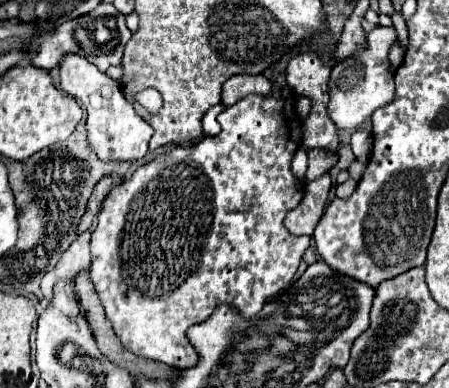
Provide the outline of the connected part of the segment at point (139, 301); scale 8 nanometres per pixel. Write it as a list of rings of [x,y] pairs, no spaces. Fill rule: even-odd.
[[[281,74],[273,80],[273,94],[269,98],[247,96],[241,102],[237,102],[235,106],[225,108],[217,116],[217,122],[221,124],[221,132],[217,136],[203,138],[191,148],[181,148],[181,146],[173,148],[171,152],[157,156],[153,162],[139,166],[129,180],[125,180],[117,188],[113,188],[109,192],[109,196],[105,198],[105,202],[103,202],[97,228],[91,236],[91,254],[93,254],[91,280],[95,284],[95,290],[97,290],[97,294],[101,298],[101,304],[107,312],[107,318],[111,320],[113,330],[119,336],[121,344],[137,356],[145,356],[149,360],[163,362],[163,364],[173,366],[173,368],[189,368],[189,366],[197,364],[199,354],[193,350],[193,346],[187,338],[187,330],[191,326],[205,322],[217,310],[219,304],[223,304],[223,302],[229,304],[229,298],[233,298],[231,306],[237,308],[237,312],[245,320],[253,318],[263,308],[265,302],[279,296],[295,280],[295,272],[299,268],[303,252],[311,244],[309,236],[289,234],[289,230],[285,230],[285,224],[283,224],[285,214],[301,202],[303,188],[305,188],[303,182],[299,182],[291,172],[291,158],[293,158],[295,150],[301,146],[301,120],[295,112],[295,94],[285,86],[285,76]]]

